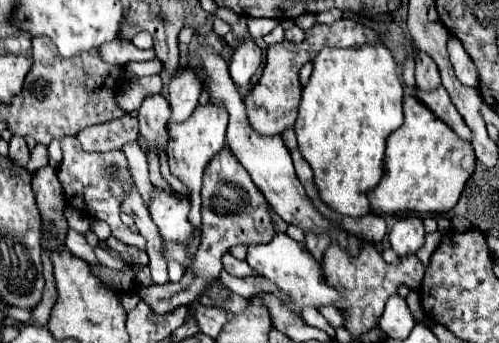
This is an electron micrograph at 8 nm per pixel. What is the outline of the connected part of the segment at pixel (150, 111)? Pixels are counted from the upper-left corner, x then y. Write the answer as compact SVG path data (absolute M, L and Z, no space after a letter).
M151 94L143 100L139 108L139 134L145 138L145 142L139 142L139 146L145 150L147 146L153 146L157 152L161 152L167 144L167 120L171 116L169 104L161 94Z

